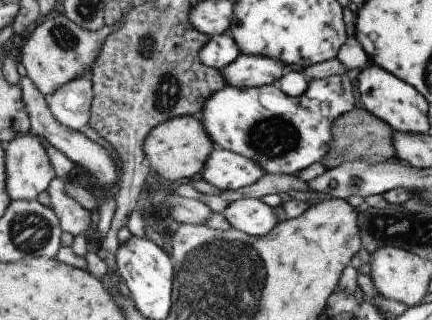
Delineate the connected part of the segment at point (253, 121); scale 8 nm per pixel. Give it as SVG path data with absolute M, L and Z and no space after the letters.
M343 73L330 75L325 79L309 80L307 91L297 97L287 95L279 87L275 87L275 84L252 88L227 86L213 94L205 103L203 120L207 133L214 139L217 148L234 151L247 159L253 159L267 174L298 174L313 164L322 163L323 155L330 149L334 121L354 108L349 76L350 74Z

